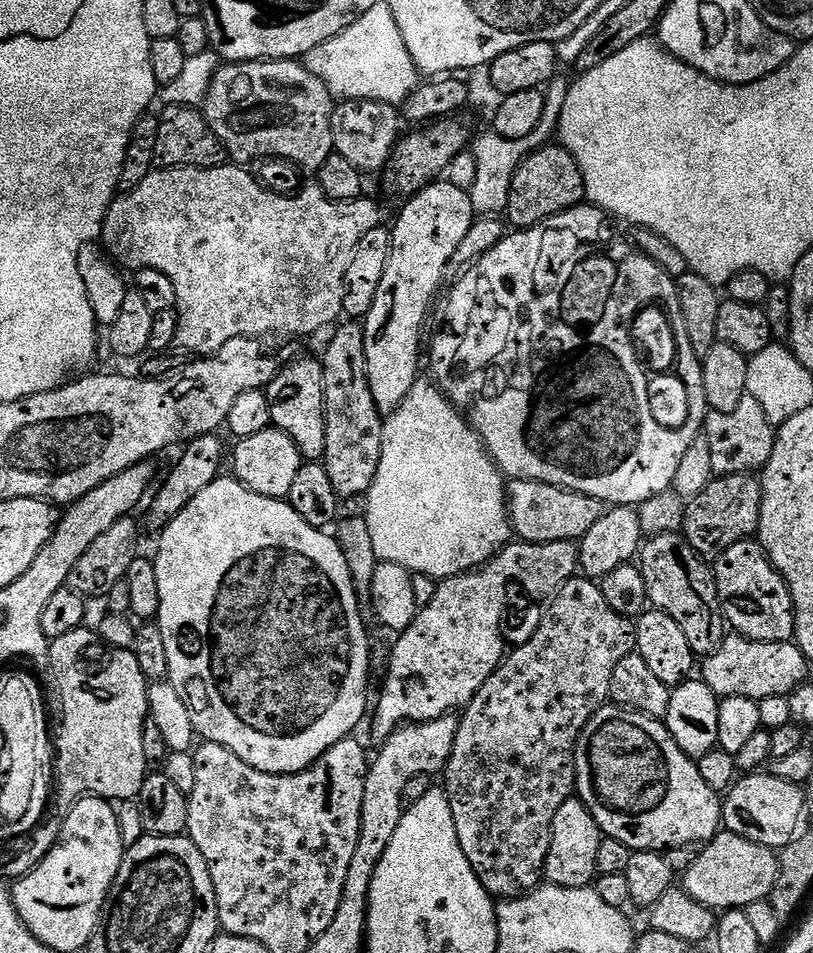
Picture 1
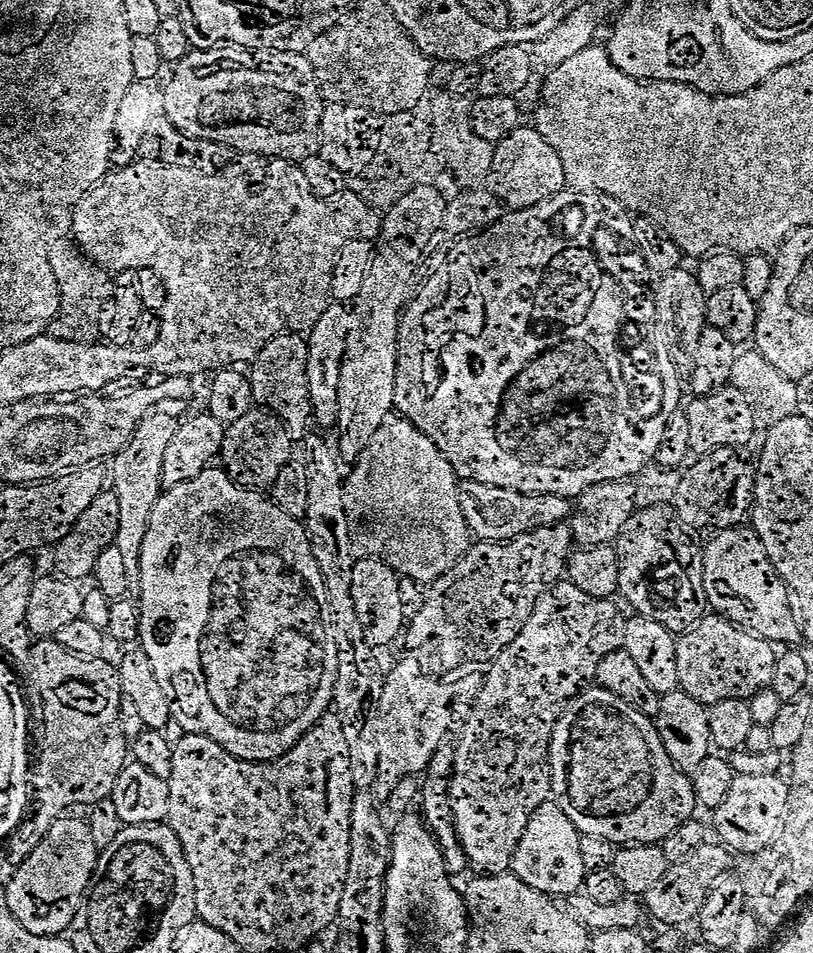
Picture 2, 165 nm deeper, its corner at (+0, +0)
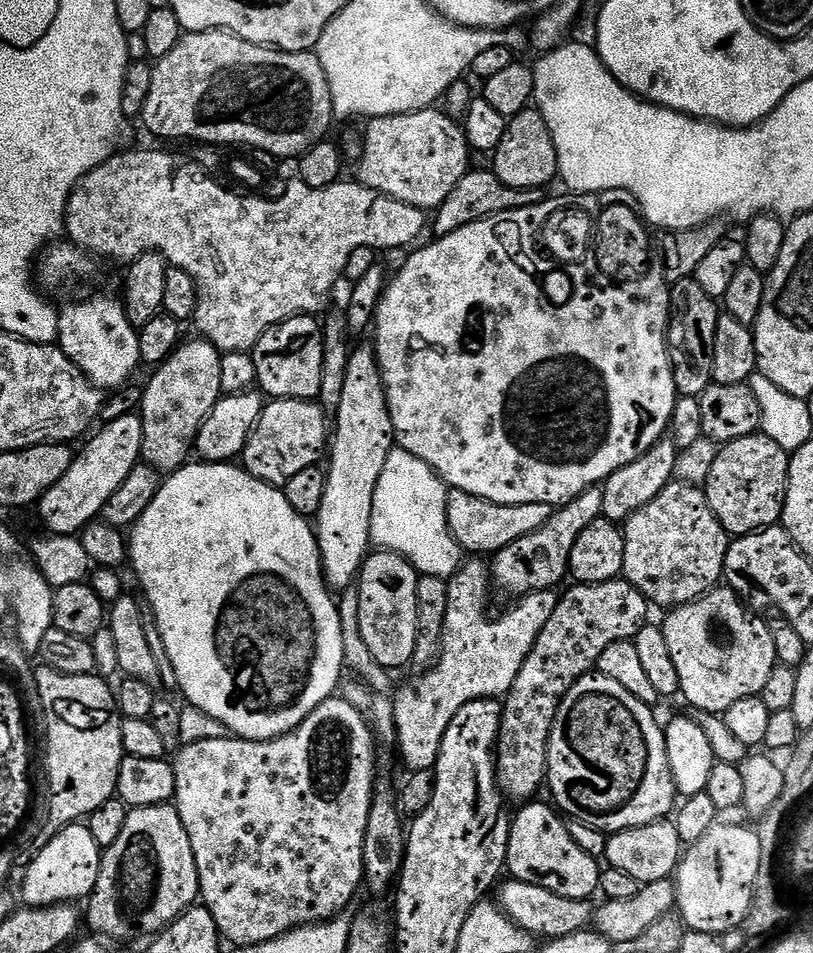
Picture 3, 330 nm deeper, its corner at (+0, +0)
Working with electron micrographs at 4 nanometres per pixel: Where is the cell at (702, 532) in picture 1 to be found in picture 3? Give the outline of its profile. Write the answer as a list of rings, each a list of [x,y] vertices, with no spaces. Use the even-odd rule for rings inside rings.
[[[763,434],[738,438],[734,442],[723,445],[714,458],[714,466],[710,466],[710,474],[702,487],[710,502],[710,510],[718,518],[718,522],[729,534],[729,537],[749,536],[752,532],[761,532],[781,523],[784,514],[784,499],[788,493],[788,462],[790,454],[778,446],[778,442],[766,438]]]

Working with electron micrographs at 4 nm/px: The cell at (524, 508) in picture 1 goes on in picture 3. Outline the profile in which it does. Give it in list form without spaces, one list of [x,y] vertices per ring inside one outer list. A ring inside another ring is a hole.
[[[451,489],[446,502],[448,530],[452,537],[460,543],[461,549],[468,554],[495,554],[506,546],[534,534],[550,522],[553,505],[530,502],[529,504],[495,504],[489,500],[478,498],[474,494],[466,494],[466,490]]]

